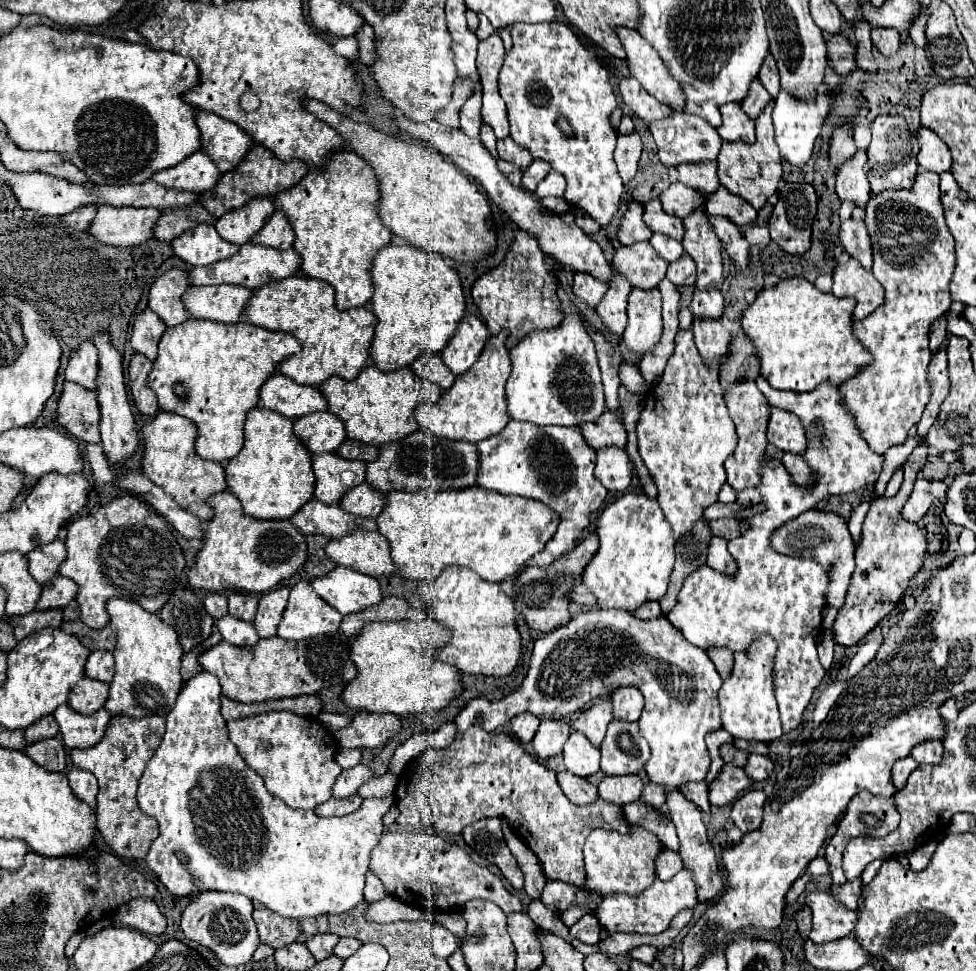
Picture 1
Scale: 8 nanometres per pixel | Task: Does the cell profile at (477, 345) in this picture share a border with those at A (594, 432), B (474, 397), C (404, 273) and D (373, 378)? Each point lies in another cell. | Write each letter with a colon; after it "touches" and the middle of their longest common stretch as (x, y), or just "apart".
A: apart
B: touches (477, 358)
C: touches (453, 334)
D: apart

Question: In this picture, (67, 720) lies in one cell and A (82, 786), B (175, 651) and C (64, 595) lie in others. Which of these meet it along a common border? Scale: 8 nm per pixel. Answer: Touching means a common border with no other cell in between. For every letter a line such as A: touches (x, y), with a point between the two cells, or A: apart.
A: apart
B: touches (108, 712)
C: apart

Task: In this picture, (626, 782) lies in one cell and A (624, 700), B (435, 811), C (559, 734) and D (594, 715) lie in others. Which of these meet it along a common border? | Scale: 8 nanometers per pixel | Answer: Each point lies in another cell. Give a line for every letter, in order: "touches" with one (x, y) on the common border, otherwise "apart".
A: apart
B: touches (612, 802)
C: apart
D: apart

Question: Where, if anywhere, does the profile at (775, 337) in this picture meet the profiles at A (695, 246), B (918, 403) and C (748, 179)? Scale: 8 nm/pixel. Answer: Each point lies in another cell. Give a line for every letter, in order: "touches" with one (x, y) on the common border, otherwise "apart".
A: apart
B: touches (866, 348)
C: apart

